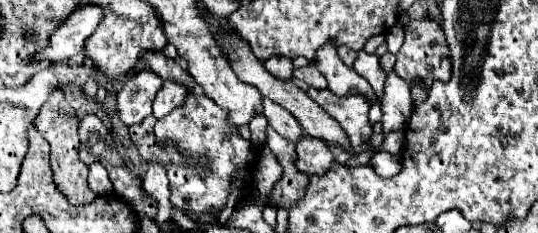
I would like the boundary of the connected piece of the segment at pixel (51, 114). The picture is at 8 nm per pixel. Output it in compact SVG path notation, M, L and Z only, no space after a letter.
M57 89L47 99L43 109L39 109L39 117L35 117L35 129L49 141L51 145L51 169L53 169L53 181L59 191L67 197L67 201L73 201L73 205L85 205L95 201L95 193L87 187L87 165L79 161L77 149L79 149L79 137L77 137L77 115L75 109L65 101L63 92Z

